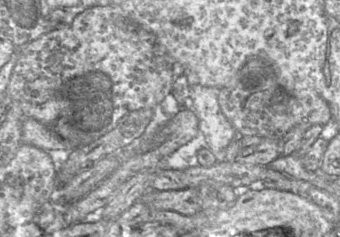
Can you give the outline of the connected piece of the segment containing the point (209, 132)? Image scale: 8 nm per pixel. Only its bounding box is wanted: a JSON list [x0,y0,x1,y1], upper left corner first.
[189,83,236,151]

